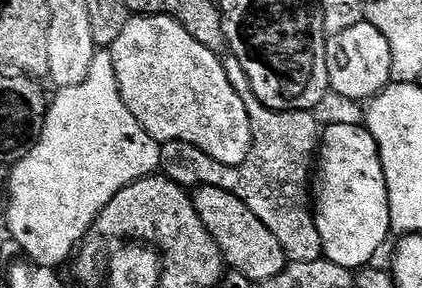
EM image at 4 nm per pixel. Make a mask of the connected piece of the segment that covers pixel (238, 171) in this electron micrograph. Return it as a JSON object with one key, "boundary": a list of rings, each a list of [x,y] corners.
{"boundary":[[[227,54],[222,57],[225,78],[237,90],[237,98],[245,102],[245,108],[251,114],[251,149],[243,164],[225,166],[217,158],[209,158],[197,146],[189,146],[180,140],[164,140],[159,146],[159,172],[174,184],[188,190],[201,186],[221,186],[229,194],[237,194],[269,230],[273,230],[277,242],[285,250],[288,261],[313,262],[323,256],[321,234],[317,234],[313,196],[309,191],[309,181],[313,176],[313,165],[317,160],[317,149],[321,139],[321,124],[315,121],[316,113],[278,112],[266,108],[253,94],[241,62]]]}

